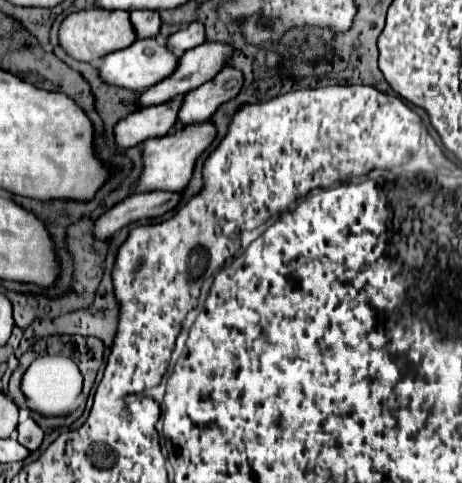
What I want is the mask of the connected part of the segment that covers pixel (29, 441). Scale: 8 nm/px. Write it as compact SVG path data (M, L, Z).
M28 418L28 420L18 424L18 442L22 446L26 446L30 452L38 450L42 440L44 440L44 432L32 418Z

